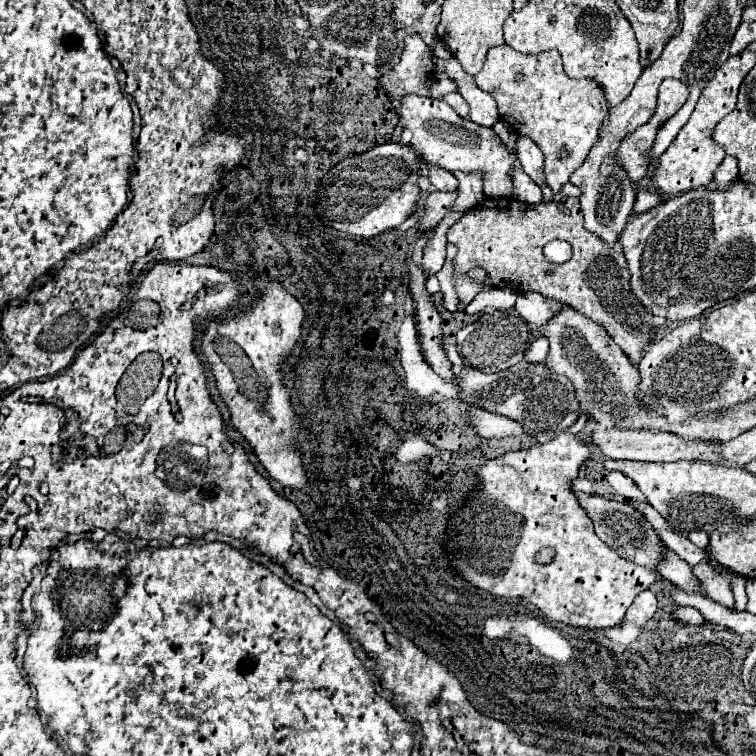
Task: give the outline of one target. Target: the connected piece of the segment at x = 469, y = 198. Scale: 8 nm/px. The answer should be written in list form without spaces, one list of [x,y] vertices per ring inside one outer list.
[[[456,170],[454,176],[458,178],[460,198],[456,198],[456,206],[452,206],[452,210],[464,210],[464,206],[480,204],[484,200],[480,170],[476,170],[476,172],[460,172],[460,170]]]

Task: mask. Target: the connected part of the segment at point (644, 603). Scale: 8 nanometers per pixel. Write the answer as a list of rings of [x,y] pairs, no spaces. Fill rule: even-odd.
[[[646,589],[636,596],[632,605],[626,610],[624,622],[632,622],[636,626],[644,626],[657,610],[657,598]]]

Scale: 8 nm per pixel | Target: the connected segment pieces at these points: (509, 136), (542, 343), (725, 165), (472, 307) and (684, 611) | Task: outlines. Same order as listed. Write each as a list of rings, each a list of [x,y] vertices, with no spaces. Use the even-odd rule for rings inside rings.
[[[496,122],[494,126],[492,126],[492,132],[502,140],[502,144],[504,144],[504,148],[506,150],[510,150],[510,152],[514,152],[516,154],[516,132],[510,128],[510,126],[506,126],[504,122]]]
[[[538,338],[538,340],[526,350],[524,360],[526,360],[526,362],[542,362],[542,358],[546,356],[546,352],[548,352],[548,340],[546,340],[546,338]]]
[[[726,156],[714,174],[714,184],[718,188],[726,188],[728,182],[734,182],[736,178],[738,178],[738,160],[734,156]]]
[[[492,288],[486,292],[480,292],[468,306],[466,306],[466,314],[478,314],[484,312],[488,308],[492,310],[512,310],[516,304],[518,294],[512,290],[502,290],[502,288]]]
[[[676,608],[672,612],[672,618],[678,620],[678,622],[684,622],[684,624],[690,624],[690,626],[696,626],[696,624],[704,624],[704,618],[700,616],[700,612],[696,608]]]

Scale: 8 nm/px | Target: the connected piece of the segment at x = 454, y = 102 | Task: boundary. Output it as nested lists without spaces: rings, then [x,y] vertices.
[[[450,92],[450,94],[446,94],[446,96],[442,96],[440,100],[444,100],[444,102],[448,102],[448,106],[452,106],[460,116],[464,116],[464,118],[468,118],[468,104],[464,102],[464,98],[458,94],[458,92]]]

